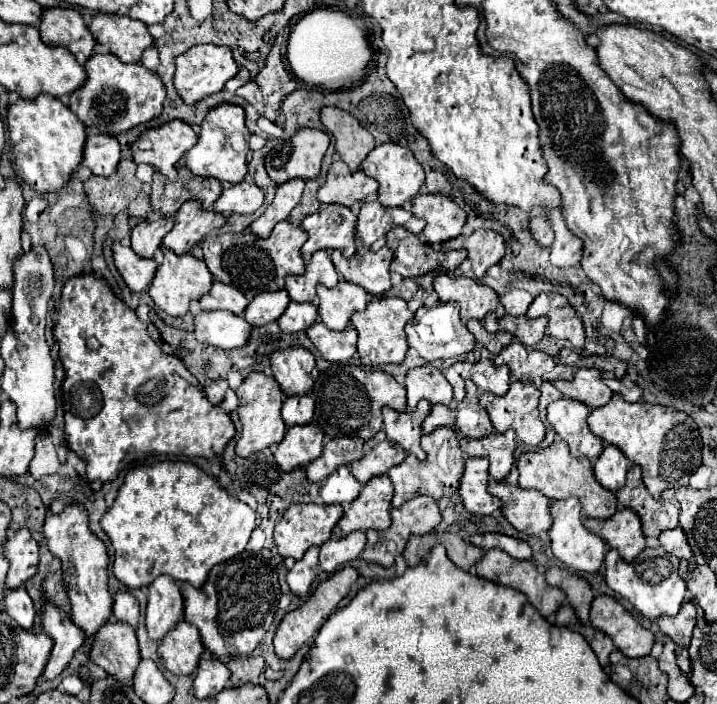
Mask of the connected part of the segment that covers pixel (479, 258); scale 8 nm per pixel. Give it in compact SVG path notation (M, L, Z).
M475 230L467 240L461 244L467 250L467 258L473 264L475 276L481 280L493 264L499 264L499 260L505 254L505 242L497 232L489 230Z

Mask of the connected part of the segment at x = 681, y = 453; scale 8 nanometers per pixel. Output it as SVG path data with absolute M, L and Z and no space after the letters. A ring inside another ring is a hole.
M613 394L613 398L601 406L595 408L589 418L589 428L595 432L595 436L599 436L605 444L617 446L633 464L641 466L643 470L643 482L649 490L651 496L659 496L663 490L667 488L681 488L689 484L689 476L701 466L701 434L697 430L697 424L691 416L687 416L685 412L679 412L675 408L667 408L667 406L655 406L655 404L647 404L647 402L625 402L621 394Z

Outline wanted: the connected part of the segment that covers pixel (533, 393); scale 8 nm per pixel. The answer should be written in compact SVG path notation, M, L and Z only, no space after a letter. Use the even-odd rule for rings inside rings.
M511 382L505 396L479 396L479 404L487 410L493 428L497 432L513 428L517 438L529 446L537 446L545 438L545 424L539 420L537 402L539 390L529 382Z

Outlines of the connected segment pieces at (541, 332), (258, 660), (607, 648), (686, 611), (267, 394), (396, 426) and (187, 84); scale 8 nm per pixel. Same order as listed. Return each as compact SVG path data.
M519 316L515 318L515 328L513 328L513 336L525 344L527 348L535 346L543 336L545 336L545 328L547 328L547 318L525 318Z
M239 656L227 662L231 670L231 686L243 686L249 682L257 682L257 676L263 672L265 662L261 656Z
M595 630L595 634L591 636L591 642L589 642L589 644L591 644L593 652L597 654L601 666L603 666L603 668L609 668L609 666L611 666L611 662L609 662L609 654L613 652L613 642L611 642L611 638L609 638L607 634Z
M693 602L683 604L677 616L661 616L657 620L657 626L677 644L677 666L681 668L681 672L687 674L691 670L691 660L687 650L691 642L691 632L695 628L695 604Z
M251 372L235 392L237 392L237 398L239 398L237 414L239 414L239 420L243 424L241 438L239 438L237 446L235 446L237 456L247 458L247 456L251 456L251 454L255 454L255 452L259 452L263 448L269 448L271 444L281 442L285 438L287 426L281 420L283 392L281 392L279 384L275 382L275 378L265 376L263 372Z
M419 400L417 408L411 412L393 412L387 406L383 408L383 426L387 438L399 444L405 452L415 454L419 460L425 458L425 452L419 446L419 438L421 438L421 422L429 414L429 410L431 404L427 400Z
M201 44L201 46L193 46L187 52L179 54L175 58L175 88L181 96L181 100L185 104L191 102L199 102L199 98L205 98L207 94L215 94L221 92L221 88L225 86L225 82L229 78L233 78L237 74L237 64L233 60L231 50L223 48L223 46L215 46L215 44Z

